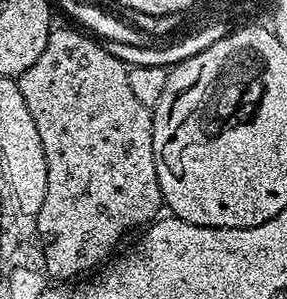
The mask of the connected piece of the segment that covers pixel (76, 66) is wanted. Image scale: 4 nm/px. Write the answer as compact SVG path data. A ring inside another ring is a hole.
M52 28L49 39L45 43L45 51L41 51L37 63L33 63L33 67L29 67L25 72L20 73L17 78L19 90L25 99L25 107L29 107L29 115L33 115L33 124L37 126L37 135L41 135L41 147L45 147L45 163L49 175L49 184L45 190L45 203L41 203L41 211L34 217L33 225L39 232L39 245L43 248L44 266L42 265L42 268L48 278L59 283L67 283L72 279L82 278L84 275L90 274L87 273L90 269L92 271L98 270L120 248L120 246L118 247L119 240L130 229L137 228L136 230L138 230L140 227L150 225L160 216L161 210L164 208L161 183L157 183L157 167L153 163L152 110L145 103L141 103L141 99L137 95L133 95L133 87L129 87L128 66L123 65L122 59L114 57L107 50L110 48L106 44L100 43L94 36L88 35L78 28L75 29Z

